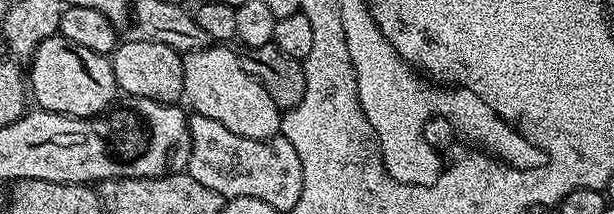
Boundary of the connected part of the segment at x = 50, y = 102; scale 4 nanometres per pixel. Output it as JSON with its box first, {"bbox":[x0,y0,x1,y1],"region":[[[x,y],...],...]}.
{"bbox":[27,38,118,118],"region":[[[45,38],[34,52],[31,65],[33,67],[27,70],[27,82],[31,87],[32,101],[34,98],[40,109],[49,110],[52,114],[91,118],[110,109],[111,103],[118,97],[112,61],[104,54],[79,48],[79,44],[71,44],[71,40],[66,38]]]}

